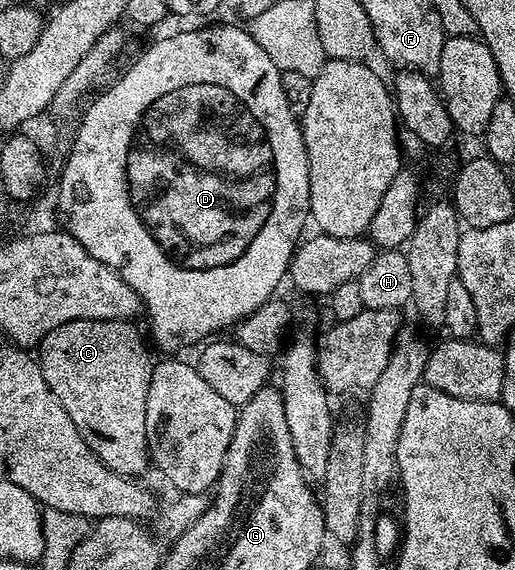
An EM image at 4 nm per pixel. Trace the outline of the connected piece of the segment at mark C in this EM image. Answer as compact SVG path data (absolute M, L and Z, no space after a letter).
M76 320L75 322L67 322L63 326L55 326L55 330L51 330L51 334L47 334L47 338L43 338L39 345L39 363L41 365L41 373L43 378L47 382L47 386L55 394L55 398L59 398L59 402L63 406L63 410L67 410L67 414L71 414L71 422L75 422L75 430L79 430L79 434L83 434L83 442L87 442L87 446L91 446L91 450L95 455L102 460L102 462L109 467L111 470L115 470L121 476L128 476L130 478L141 478L148 468L151 468L151 457L149 455L149 439L147 438L147 386L151 386L151 374L153 373L153 365L155 363L154 357L149 357L150 345L147 343L145 345L145 340L143 337L137 333L136 323L127 320Z

